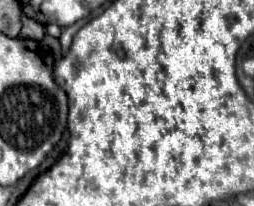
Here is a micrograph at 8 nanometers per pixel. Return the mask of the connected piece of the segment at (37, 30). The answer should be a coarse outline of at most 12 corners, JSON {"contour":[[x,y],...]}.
{"contour":[[23,16],[21,38],[41,40],[45,28]]}

